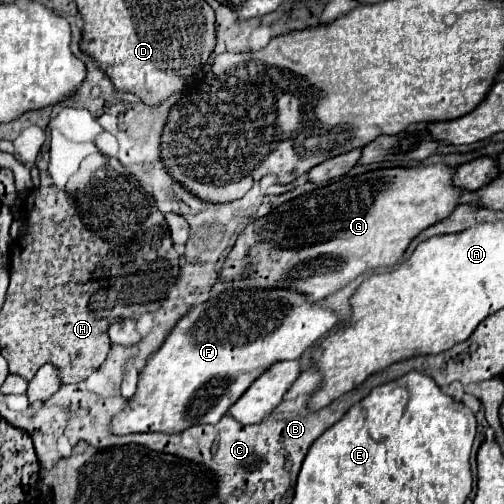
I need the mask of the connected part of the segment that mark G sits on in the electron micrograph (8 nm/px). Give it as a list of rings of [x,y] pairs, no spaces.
[[[431,164],[423,168],[387,168],[353,178],[341,176],[323,188],[297,196],[271,210],[267,216],[247,224],[233,250],[227,254],[211,292],[221,294],[235,288],[289,288],[293,292],[301,292],[309,302],[319,302],[363,272],[393,266],[421,230],[437,220],[443,220],[457,206],[463,192],[457,192],[457,188],[449,184],[449,176],[453,176],[453,168],[445,164]]]

